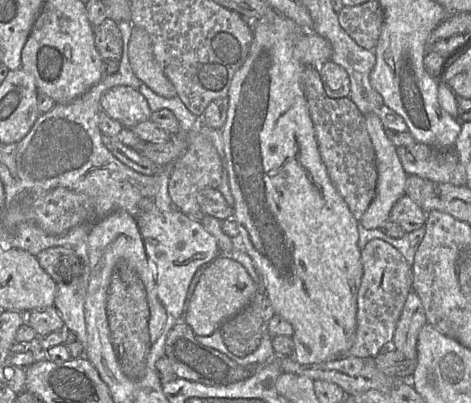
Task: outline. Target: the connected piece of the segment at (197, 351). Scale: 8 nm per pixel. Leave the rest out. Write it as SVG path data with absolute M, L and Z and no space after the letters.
M176 320L169 330L164 351L177 377L204 385L228 385L245 380L253 374L253 371L241 367L219 351L201 344L184 320Z

